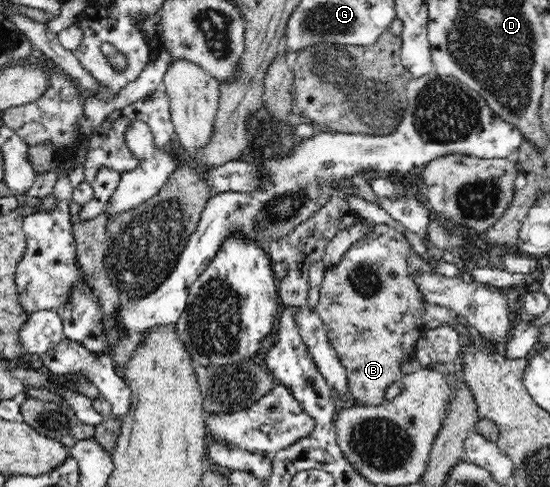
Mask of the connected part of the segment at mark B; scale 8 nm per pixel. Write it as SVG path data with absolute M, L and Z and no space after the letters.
M375 224L344 257L326 268L316 307L330 346L336 350L346 374L348 393L365 405L381 404L386 389L398 383L400 367L415 353L415 343L425 332L422 321L425 295L413 282L407 255L414 252L410 240L390 225Z

